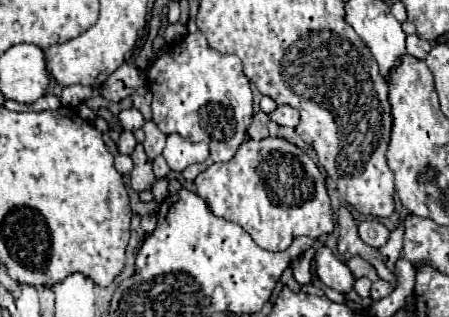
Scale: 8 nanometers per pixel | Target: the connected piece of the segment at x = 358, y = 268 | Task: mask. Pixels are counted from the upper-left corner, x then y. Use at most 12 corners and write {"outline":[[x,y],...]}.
{"outline":[[360,256],[348,260],[356,278],[368,276],[378,280],[376,270]]}

